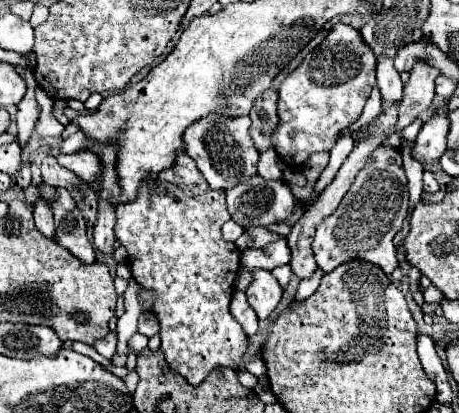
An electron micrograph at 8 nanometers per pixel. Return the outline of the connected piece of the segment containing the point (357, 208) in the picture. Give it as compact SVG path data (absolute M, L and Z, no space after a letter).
M380 146L372 158L366 162L366 166L356 174L354 184L350 186L348 194L342 198L340 208L336 208L336 212L332 216L328 216L316 230L314 242L312 242L312 250L316 256L318 266L324 272L332 272L336 266L346 264L348 260L368 260L376 266L380 266L388 276L392 274L392 270L398 266L396 260L396 246L392 244L394 236L402 230L402 222L408 214L408 180L402 168L402 154L398 148L394 146Z

